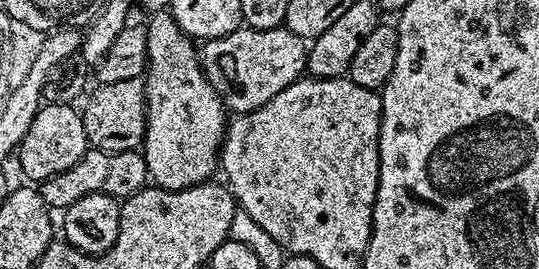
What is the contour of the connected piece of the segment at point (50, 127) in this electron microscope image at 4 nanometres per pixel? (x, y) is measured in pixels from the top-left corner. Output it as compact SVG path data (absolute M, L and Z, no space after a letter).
M46 102L39 106L32 120L27 134L16 149L16 155L29 181L41 184L52 176L60 176L60 172L68 172L80 156L84 156L88 149L84 120L81 113L70 104L60 102Z

